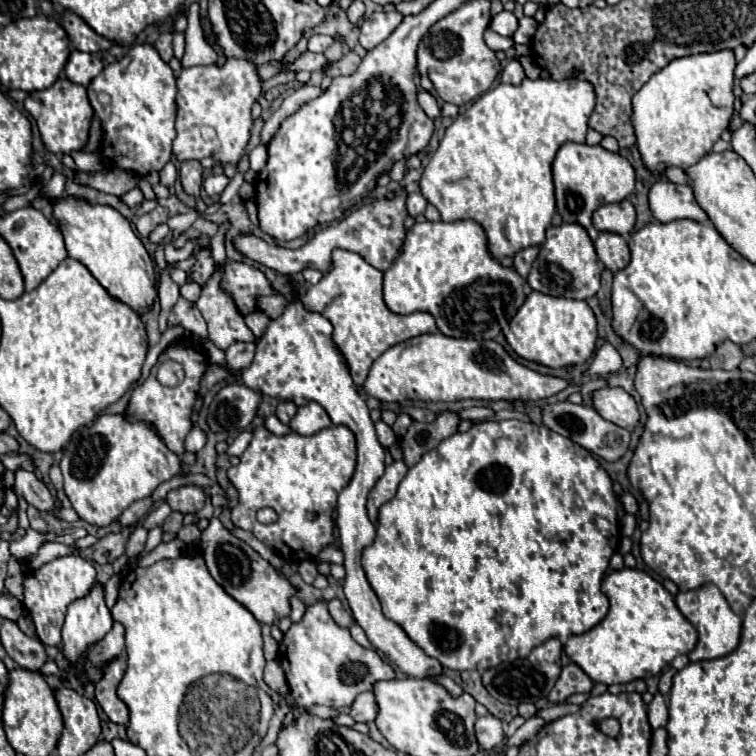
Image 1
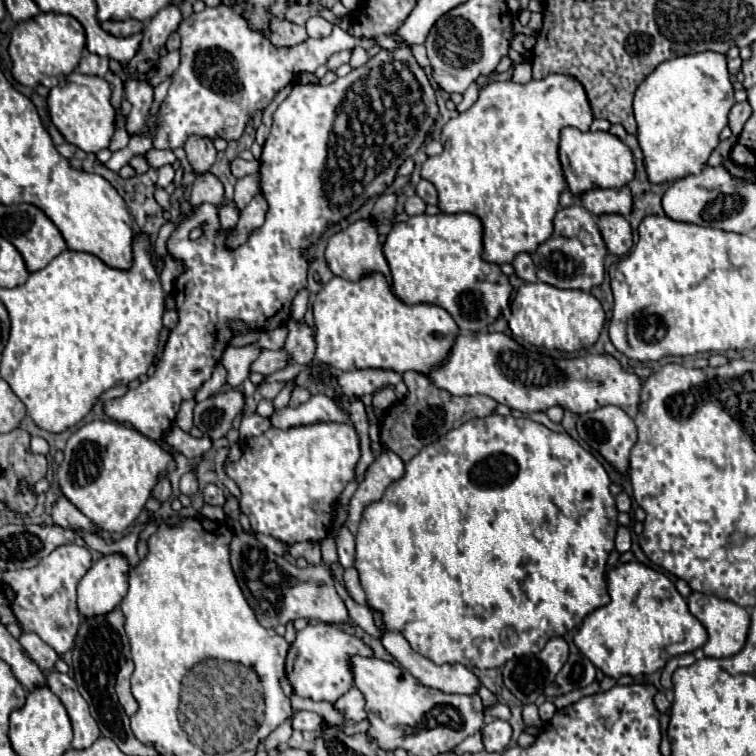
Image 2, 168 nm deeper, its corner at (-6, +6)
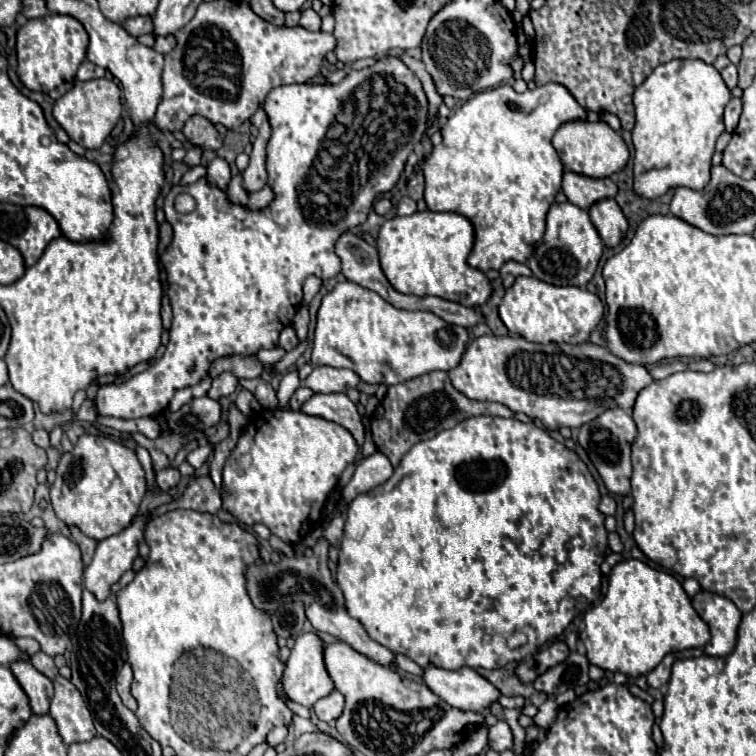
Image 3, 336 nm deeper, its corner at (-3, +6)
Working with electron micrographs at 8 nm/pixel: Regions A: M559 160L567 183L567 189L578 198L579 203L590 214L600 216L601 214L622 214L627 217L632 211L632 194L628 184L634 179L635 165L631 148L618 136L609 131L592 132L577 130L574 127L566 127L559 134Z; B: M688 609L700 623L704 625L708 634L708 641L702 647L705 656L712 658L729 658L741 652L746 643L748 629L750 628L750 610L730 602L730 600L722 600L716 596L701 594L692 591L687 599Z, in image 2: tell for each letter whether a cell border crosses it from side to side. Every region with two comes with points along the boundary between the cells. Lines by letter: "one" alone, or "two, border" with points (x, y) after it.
A: two, border (626, 186), (586, 189), (578, 198)
B: one

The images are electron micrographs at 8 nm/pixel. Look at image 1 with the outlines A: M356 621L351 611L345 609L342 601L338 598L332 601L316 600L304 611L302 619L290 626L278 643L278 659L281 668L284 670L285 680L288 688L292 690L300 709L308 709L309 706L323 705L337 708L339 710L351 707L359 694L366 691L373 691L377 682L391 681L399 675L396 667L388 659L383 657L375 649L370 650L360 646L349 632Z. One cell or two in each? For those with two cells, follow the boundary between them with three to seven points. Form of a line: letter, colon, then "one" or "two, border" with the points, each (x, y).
A: two, border (327, 602), (327, 611), (330, 617), (338, 625), (348, 630)

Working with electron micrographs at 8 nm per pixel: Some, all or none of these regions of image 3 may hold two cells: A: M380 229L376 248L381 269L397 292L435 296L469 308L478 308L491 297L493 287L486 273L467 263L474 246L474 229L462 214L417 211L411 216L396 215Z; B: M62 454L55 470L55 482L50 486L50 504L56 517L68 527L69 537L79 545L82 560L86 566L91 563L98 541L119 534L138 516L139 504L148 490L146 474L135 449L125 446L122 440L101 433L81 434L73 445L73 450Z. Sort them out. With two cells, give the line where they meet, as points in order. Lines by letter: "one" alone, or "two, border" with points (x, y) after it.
A: one
B: two, border (68, 527), (70, 525), (76, 526), (86, 535), (98, 540)

